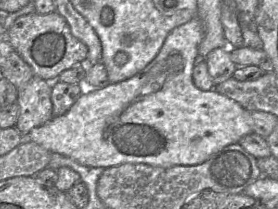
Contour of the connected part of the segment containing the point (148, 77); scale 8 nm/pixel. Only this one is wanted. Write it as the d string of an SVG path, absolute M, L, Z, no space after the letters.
M196 16L169 33L158 55L140 73L100 89L87 88L64 115L32 129L25 139L81 165L101 168L124 163L155 167L199 165L226 146L239 143L242 137L253 133L249 111L214 89L203 91L193 83L192 73L202 38L202 23Z

